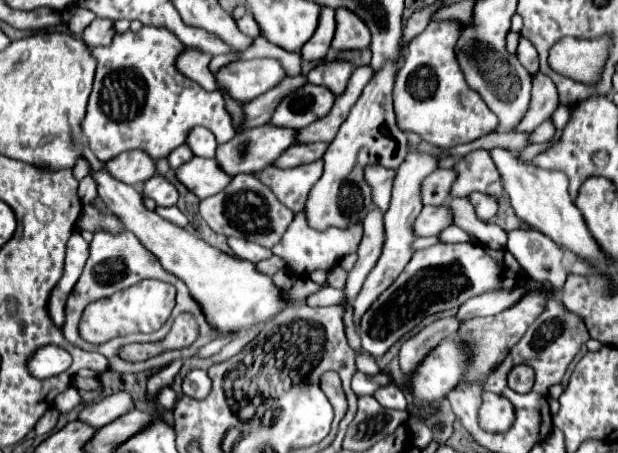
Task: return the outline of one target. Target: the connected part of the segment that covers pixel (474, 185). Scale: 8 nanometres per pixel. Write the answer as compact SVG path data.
M478 149L478 151L468 153L466 157L462 157L454 165L454 169L458 171L456 191L460 197L466 197L468 193L480 191L480 193L496 197L500 207L506 203L500 173L498 173L496 165L492 163L492 157L488 155L488 151Z

